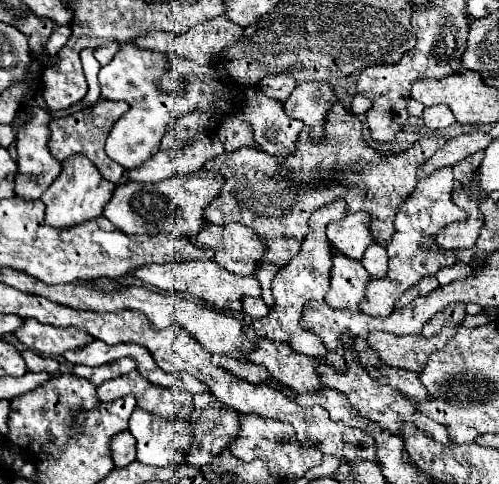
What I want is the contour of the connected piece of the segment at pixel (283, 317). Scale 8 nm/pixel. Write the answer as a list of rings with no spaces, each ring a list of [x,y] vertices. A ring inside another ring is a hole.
[[[333,201],[333,203],[323,205],[311,213],[309,233],[301,245],[301,251],[273,279],[275,307],[269,311],[269,315],[265,319],[253,321],[253,327],[259,337],[271,339],[271,341],[287,341],[291,345],[291,349],[295,349],[297,353],[309,355],[309,357],[323,357],[323,353],[327,353],[327,349],[323,347],[319,337],[315,337],[315,333],[305,331],[299,325],[299,321],[303,315],[303,305],[307,305],[309,301],[323,301],[323,297],[327,293],[327,285],[331,281],[329,271],[331,271],[333,253],[331,253],[331,243],[325,235],[325,227],[333,221],[343,219],[343,217],[347,217],[345,201]]]

